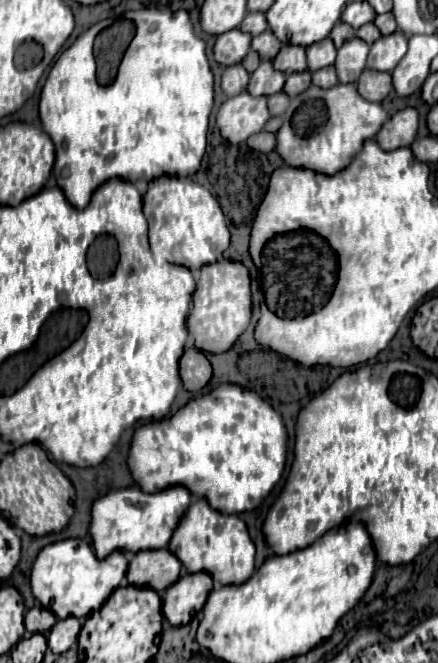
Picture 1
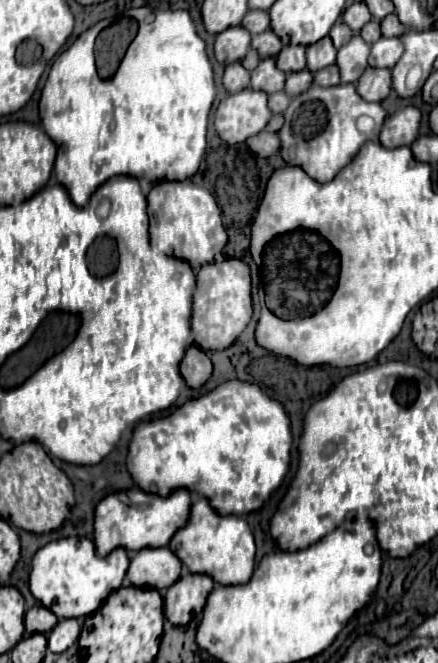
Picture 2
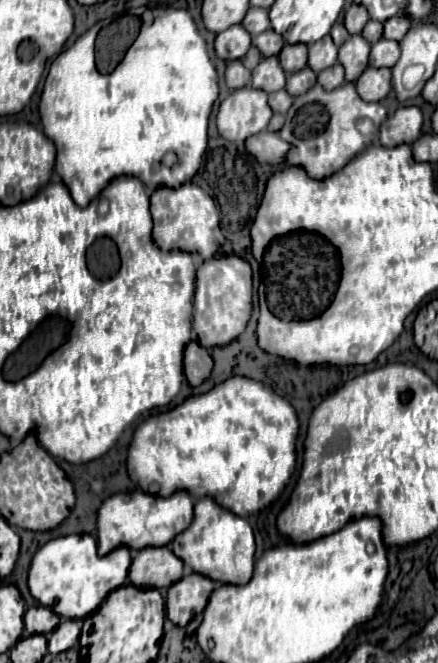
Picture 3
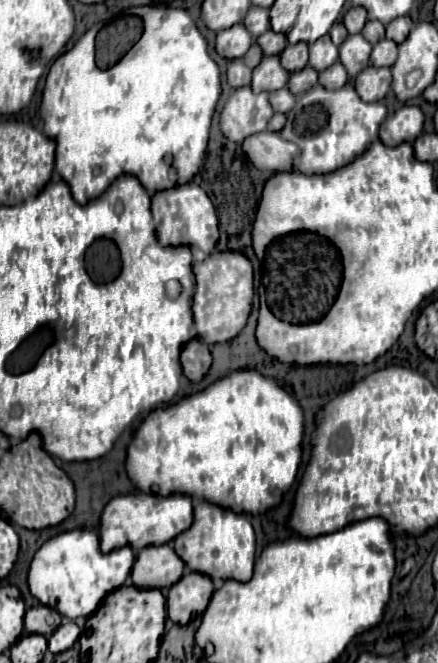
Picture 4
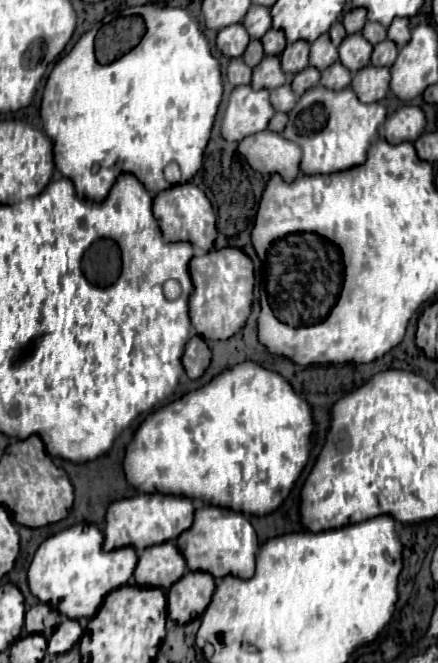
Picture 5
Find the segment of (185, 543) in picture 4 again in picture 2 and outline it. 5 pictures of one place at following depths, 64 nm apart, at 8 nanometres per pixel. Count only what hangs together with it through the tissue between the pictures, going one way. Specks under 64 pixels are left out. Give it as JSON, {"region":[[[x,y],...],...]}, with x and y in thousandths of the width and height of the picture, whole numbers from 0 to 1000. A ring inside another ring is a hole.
{"region":[[[457,751],[434,766],[434,781],[420,796],[411,796],[393,814],[388,830],[416,845],[434,863],[475,866],[502,881],[562,881],[580,860],[580,808],[548,778],[502,778],[489,772],[470,751]]]}

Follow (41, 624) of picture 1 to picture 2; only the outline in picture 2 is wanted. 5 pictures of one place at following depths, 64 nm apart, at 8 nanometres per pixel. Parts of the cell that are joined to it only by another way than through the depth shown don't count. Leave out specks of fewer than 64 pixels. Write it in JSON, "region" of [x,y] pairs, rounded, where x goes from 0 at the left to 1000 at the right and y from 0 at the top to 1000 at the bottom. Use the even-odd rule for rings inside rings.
{"region":[[[91,911],[73,914],[55,932],[55,944],[59,944],[64,956],[82,956],[82,953],[110,956],[128,938],[132,938],[132,932],[110,917],[96,917]]]}

